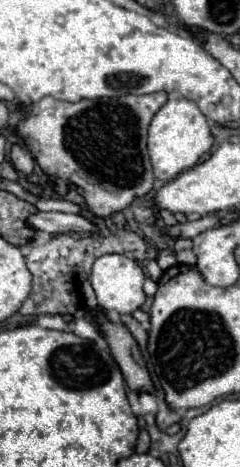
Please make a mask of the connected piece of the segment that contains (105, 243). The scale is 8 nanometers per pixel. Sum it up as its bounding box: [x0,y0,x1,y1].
[21,230,159,316]

